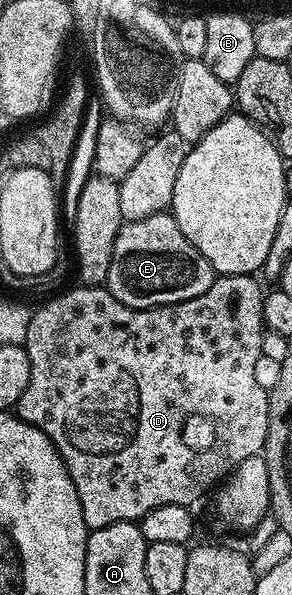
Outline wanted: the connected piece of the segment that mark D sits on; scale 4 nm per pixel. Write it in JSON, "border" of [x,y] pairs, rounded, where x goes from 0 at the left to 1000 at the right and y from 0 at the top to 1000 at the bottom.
{"border":[[[747,462],[733,476],[702,489],[685,492],[685,499],[658,499],[644,506],[616,506],[589,513],[562,513],[558,516],[442,516],[411,506],[397,506],[397,499],[384,499],[384,492],[366,489],[360,481],[298,482],[291,479],[264,479],[243,489],[212,486],[182,499],[161,501],[147,516],[116,516],[103,538],[96,539],[96,560],[89,561],[86,587],[96,593],[96,613],[103,625],[96,627],[96,654],[82,654],[82,661],[68,667],[68,674],[55,681],[55,696],[96,714],[134,718],[144,726],[178,741],[178,748],[192,748],[192,755],[205,761],[205,768],[219,775],[219,782],[233,788],[233,795],[247,802],[247,808],[267,824],[274,835],[274,862],[288,862],[288,882],[308,892],[356,889],[397,877],[445,877],[483,874],[500,864],[517,862],[527,855],[555,849],[616,849],[647,854],[658,845],[671,844],[692,830],[729,827],[736,820],[757,813],[760,807],[808,788],[808,782],[822,782],[822,775],[849,775],[849,768],[866,765],[894,765],[897,753],[911,750],[911,736],[918,734],[918,681],[925,679],[925,666],[914,652],[884,645],[884,610],[901,608],[897,602],[897,558],[904,545],[897,539],[897,499],[904,482],[880,476],[870,462]]]}

